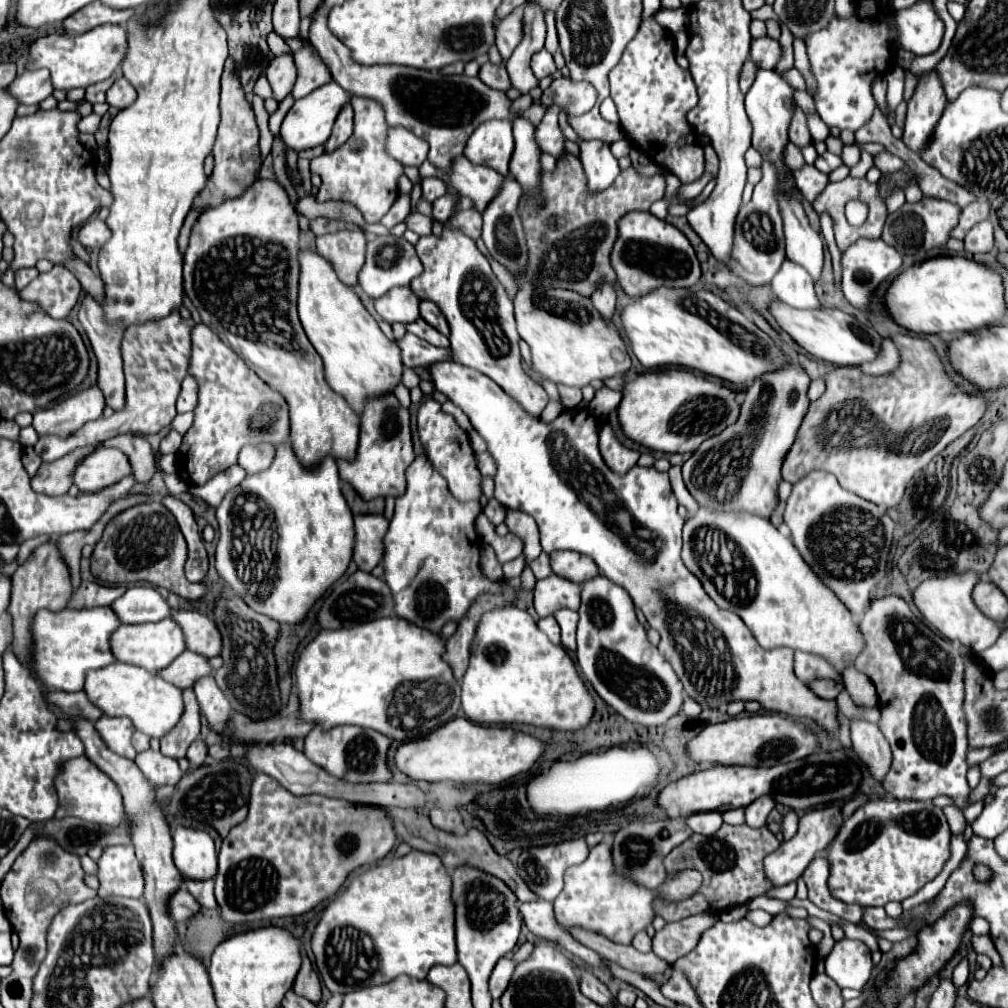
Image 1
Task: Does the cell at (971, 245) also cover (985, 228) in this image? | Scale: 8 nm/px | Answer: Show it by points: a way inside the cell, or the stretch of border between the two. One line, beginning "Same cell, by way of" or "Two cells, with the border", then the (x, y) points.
Same cell, by way of (975, 248)

